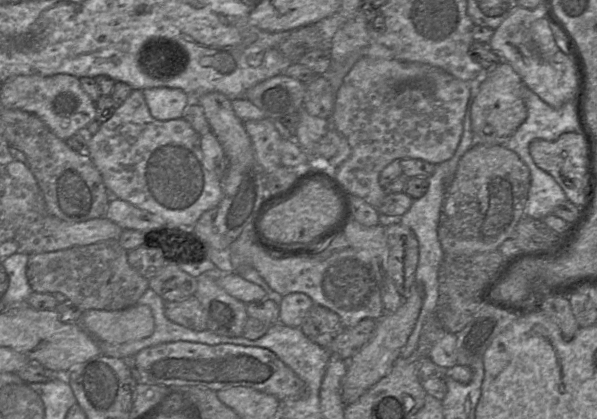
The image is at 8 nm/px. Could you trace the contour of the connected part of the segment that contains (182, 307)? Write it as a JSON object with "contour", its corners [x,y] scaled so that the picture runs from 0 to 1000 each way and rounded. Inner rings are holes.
{"contour":[[[328,706],[276,721],[275,745],[288,768],[325,790],[347,788],[345,747]]]}

